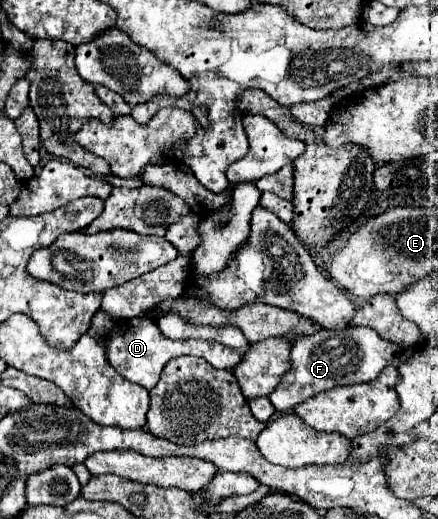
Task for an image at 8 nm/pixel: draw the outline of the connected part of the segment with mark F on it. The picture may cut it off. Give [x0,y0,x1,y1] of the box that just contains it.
[268,326,414,414]

